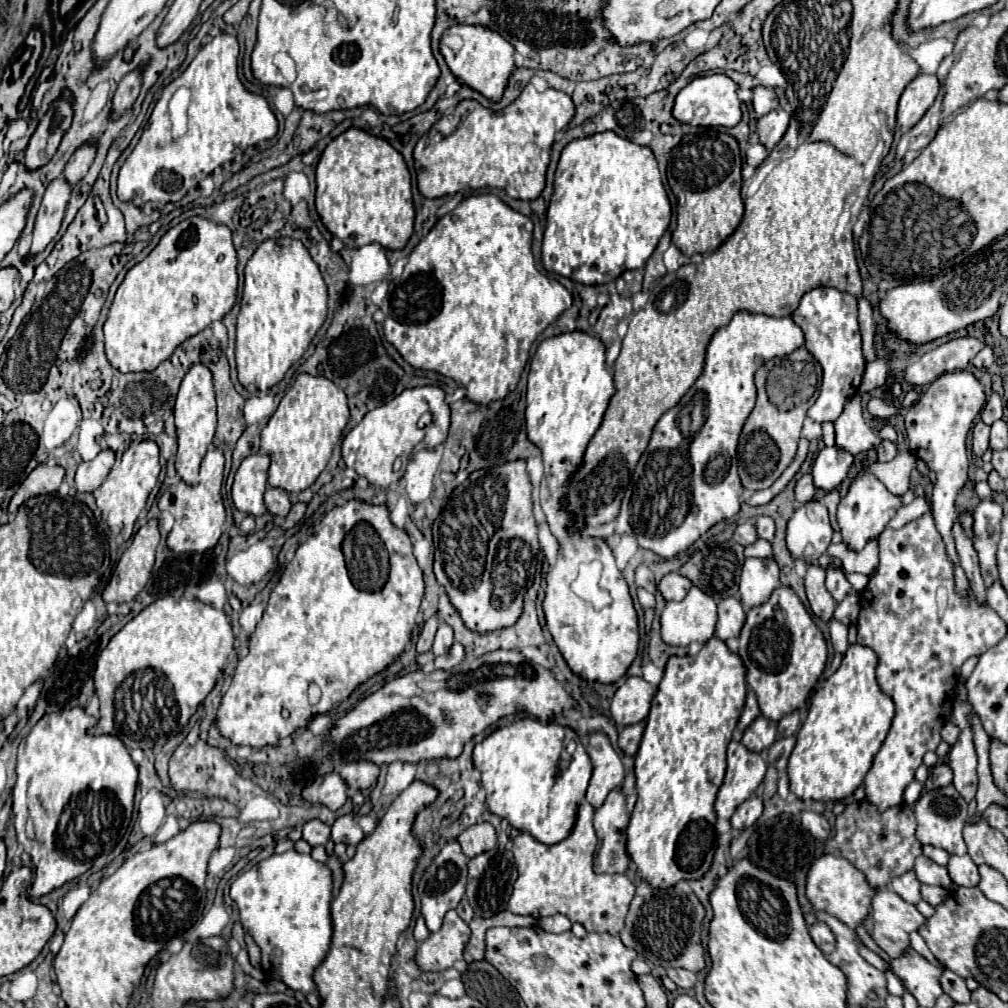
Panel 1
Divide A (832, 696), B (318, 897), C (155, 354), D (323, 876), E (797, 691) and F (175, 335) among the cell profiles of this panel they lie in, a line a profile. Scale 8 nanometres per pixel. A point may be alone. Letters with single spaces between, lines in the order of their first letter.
A
B D
C F
E

